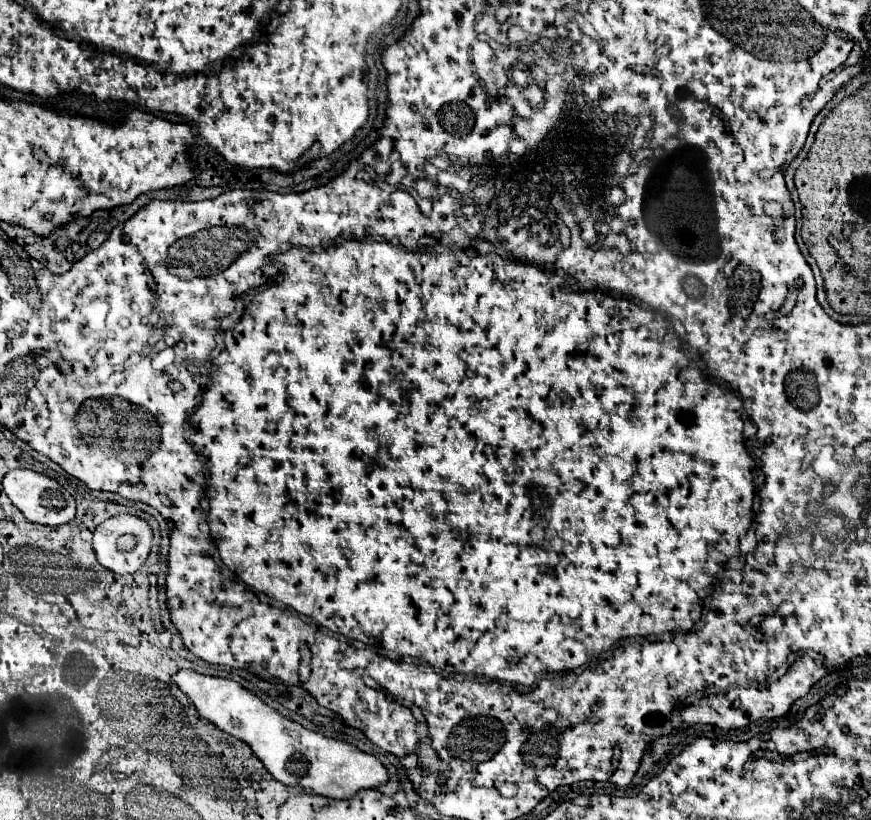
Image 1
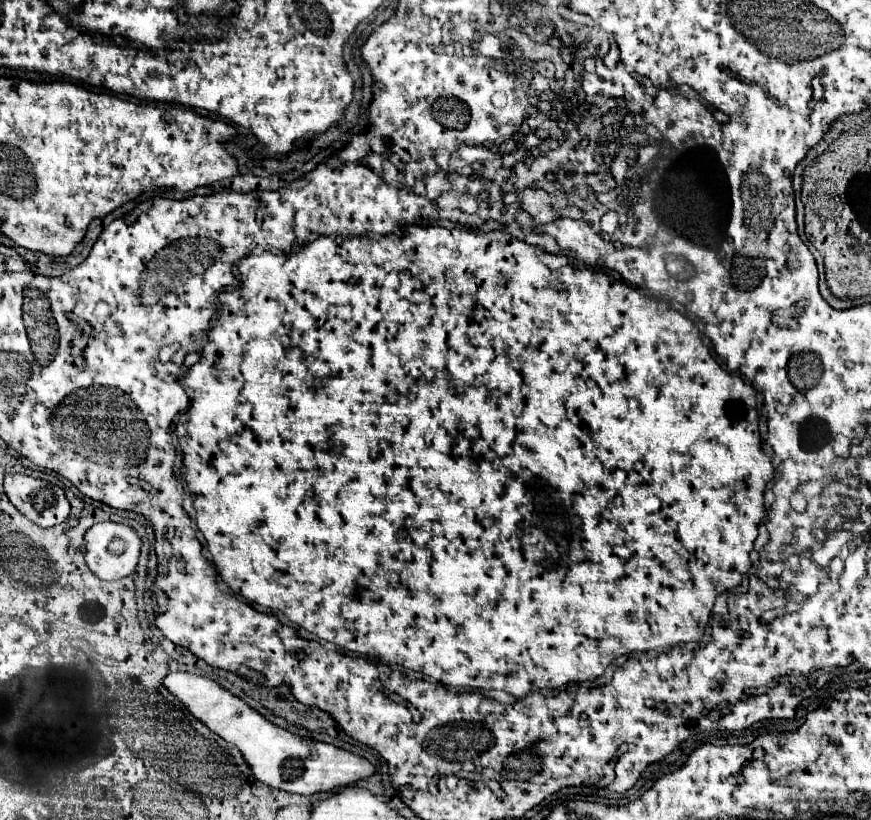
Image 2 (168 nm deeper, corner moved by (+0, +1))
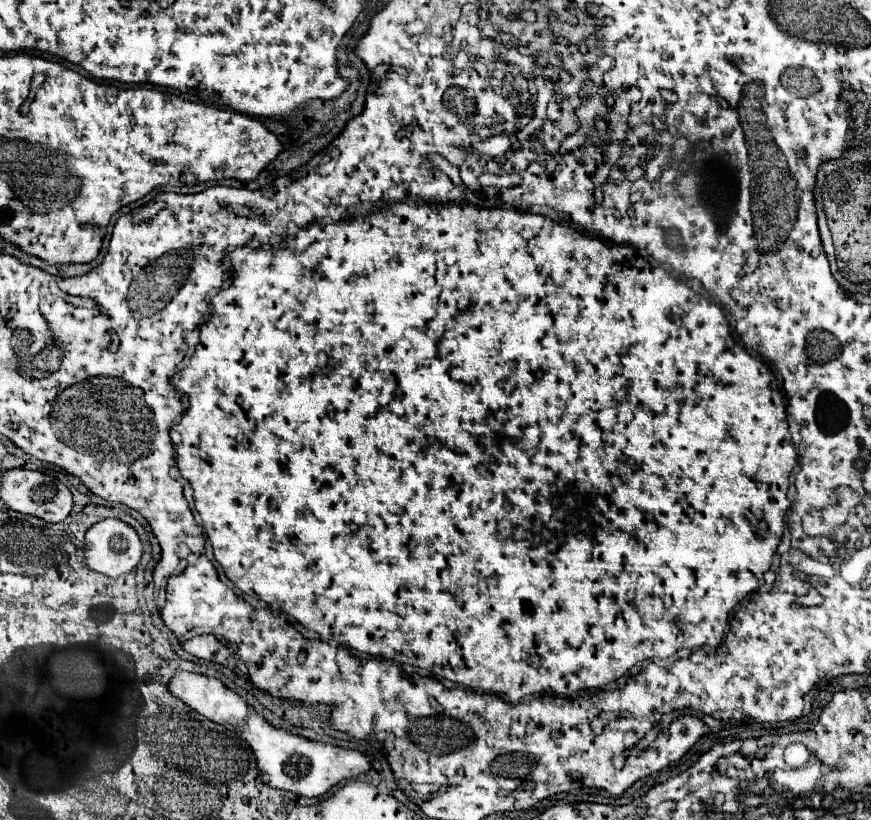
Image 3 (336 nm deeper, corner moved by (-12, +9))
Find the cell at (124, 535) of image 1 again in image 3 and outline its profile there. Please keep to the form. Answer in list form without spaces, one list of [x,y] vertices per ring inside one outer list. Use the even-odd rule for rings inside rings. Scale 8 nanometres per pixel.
[[[104,519],[92,525],[86,533],[86,545],[84,545],[88,567],[106,575],[106,577],[120,577],[124,573],[130,573],[136,569],[136,565],[142,559],[142,541],[138,533],[120,519]]]

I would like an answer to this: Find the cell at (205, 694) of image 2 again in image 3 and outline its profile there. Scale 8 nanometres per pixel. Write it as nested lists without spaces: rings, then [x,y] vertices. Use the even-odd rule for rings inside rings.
[[[176,671],[176,675],[168,683],[168,689],[172,695],[182,699],[206,719],[220,723],[230,731],[236,731],[244,741],[248,741],[256,755],[260,773],[266,777],[266,783],[274,789],[290,791],[304,797],[318,797],[324,795],[336,783],[362,775],[370,769],[370,759],[356,749],[344,749],[332,743],[310,741],[290,731],[272,727],[260,713],[254,711],[252,705],[248,705],[240,695],[222,685],[222,681],[218,681],[216,677],[206,677],[190,671]]]

